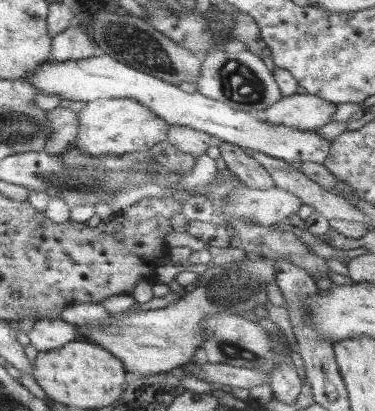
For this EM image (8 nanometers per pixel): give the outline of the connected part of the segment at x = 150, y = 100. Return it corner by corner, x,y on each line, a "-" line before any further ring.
108,54
69,62
52,59
36,71
31,71
31,75
26,77
26,80
36,84
41,89
41,93
58,94
63,99
72,101
88,103
98,99
134,98
147,105
146,107
152,109
160,119
164,119
171,125
186,126
206,132
221,141
259,151
294,165
301,161
323,164
331,151
331,141
318,136
313,130
269,124
258,114
233,109
229,104
210,99
209,96
202,95
198,91
186,93
178,85
140,71

